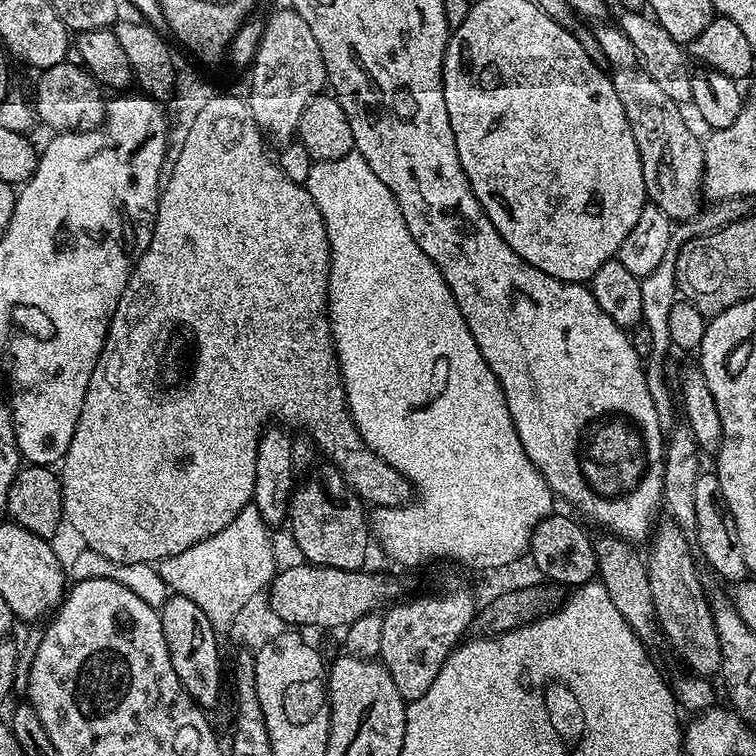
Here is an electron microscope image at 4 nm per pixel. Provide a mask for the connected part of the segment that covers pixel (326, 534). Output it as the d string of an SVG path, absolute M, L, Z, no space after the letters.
M321 463L321 468L316 468L304 481L295 485L292 500L288 503L287 527L292 527L292 540L296 543L296 548L301 552L303 559L309 564L318 566L330 566L331 568L342 568L349 563L348 556L340 549L340 543L344 536L352 544L356 544L356 553L353 554L351 563L360 566L368 556L368 540L370 544L370 520L364 511L366 505L346 482L346 478L340 473L340 469L333 468L331 464Z

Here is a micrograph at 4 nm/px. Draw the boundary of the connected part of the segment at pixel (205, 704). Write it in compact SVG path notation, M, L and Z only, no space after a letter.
M169 595L164 607L159 609L160 621L162 622L162 634L166 638L166 650L170 654L170 666L174 666L174 674L178 674L178 682L190 694L193 702L200 705L205 710L211 710L220 700L220 687L225 687L226 678L220 674L220 644L221 641L216 636L206 613L198 606L197 602L192 602L190 598L179 595Z

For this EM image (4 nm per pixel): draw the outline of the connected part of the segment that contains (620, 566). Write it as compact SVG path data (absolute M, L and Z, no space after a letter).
M600 534L600 537L595 537L594 543L599 583L606 586L606 594L610 594L618 614L626 618L630 630L634 630L644 647L655 650L662 644L662 633L654 610L654 594L650 594L650 578L645 557L641 553L640 556L636 553L635 543L623 540L621 536Z

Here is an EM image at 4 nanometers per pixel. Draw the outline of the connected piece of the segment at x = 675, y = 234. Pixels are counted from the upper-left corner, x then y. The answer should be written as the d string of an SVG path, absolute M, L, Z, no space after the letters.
M735 196L729 200L713 200L705 203L699 212L696 212L689 220L681 220L673 227L670 234L670 246L666 254L662 254L662 262L650 270L650 274L640 277L642 286L642 321L643 327L649 329L650 336L653 339L650 359L647 361L644 369L646 386L650 390L650 398L654 398L654 410L658 410L658 422L665 430L673 427L678 408L672 405L674 402L674 388L668 385L668 372L664 369L663 360L668 356L668 350L673 347L670 338L669 317L670 308L678 299L678 289L676 286L676 254L687 240L692 240L695 236L705 236L711 232L718 231L719 228L725 228L726 225L732 224L736 220L741 220L749 212L753 211L754 204L749 197Z

